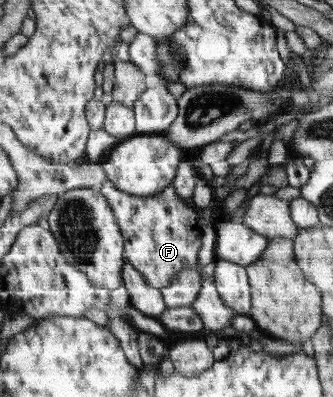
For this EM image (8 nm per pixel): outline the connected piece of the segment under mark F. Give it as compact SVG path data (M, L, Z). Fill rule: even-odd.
M107 179L100 191L109 200L109 206L112 206L113 212L117 216L117 222L120 223L121 232L123 232L126 240L125 253L129 262L144 275L151 286L162 291L183 270L192 270L193 268L195 271L199 270L199 254L206 228L199 224L199 215L195 212L196 207L193 204L192 198L181 200L177 190L175 190L174 183L169 185L163 193L156 194L155 196L133 196L133 194L127 194L127 192L119 190L114 182Z

